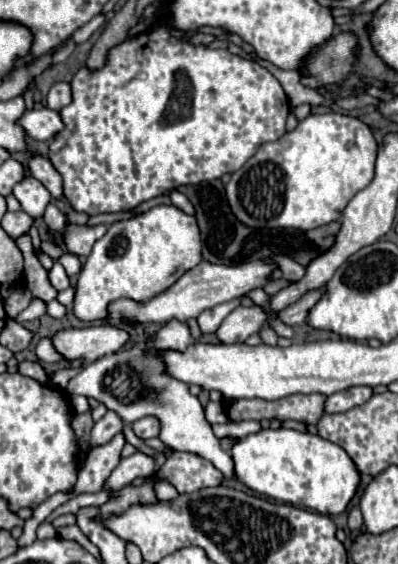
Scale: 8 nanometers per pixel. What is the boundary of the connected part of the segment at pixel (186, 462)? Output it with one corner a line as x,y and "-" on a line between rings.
175,451
165,465
155,473
157,479
169,481
179,493
193,493
205,487
217,487
223,481
223,473
215,465
195,453

